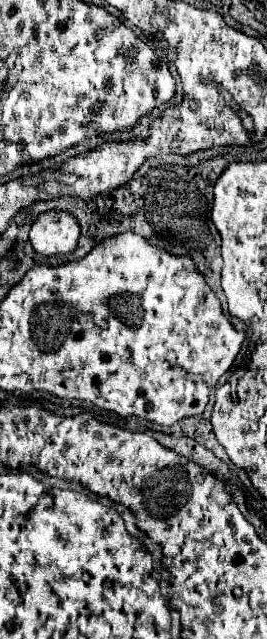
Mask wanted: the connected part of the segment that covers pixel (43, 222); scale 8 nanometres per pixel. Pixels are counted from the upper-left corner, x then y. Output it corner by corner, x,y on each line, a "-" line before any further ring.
49,210
39,214
29,232
29,240
35,252
53,256
53,254
67,254
77,246
79,238
79,224
77,220
63,210

